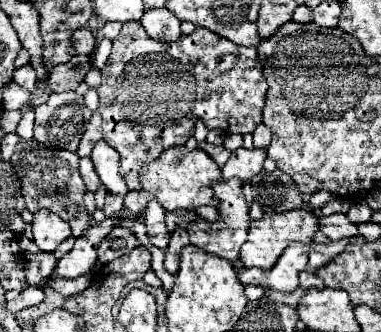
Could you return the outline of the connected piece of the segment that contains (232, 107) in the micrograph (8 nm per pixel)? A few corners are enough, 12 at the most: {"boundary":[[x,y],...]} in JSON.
{"boundary":[[125,22],[101,70],[103,140],[141,168],[207,130],[247,134],[257,48]]}

